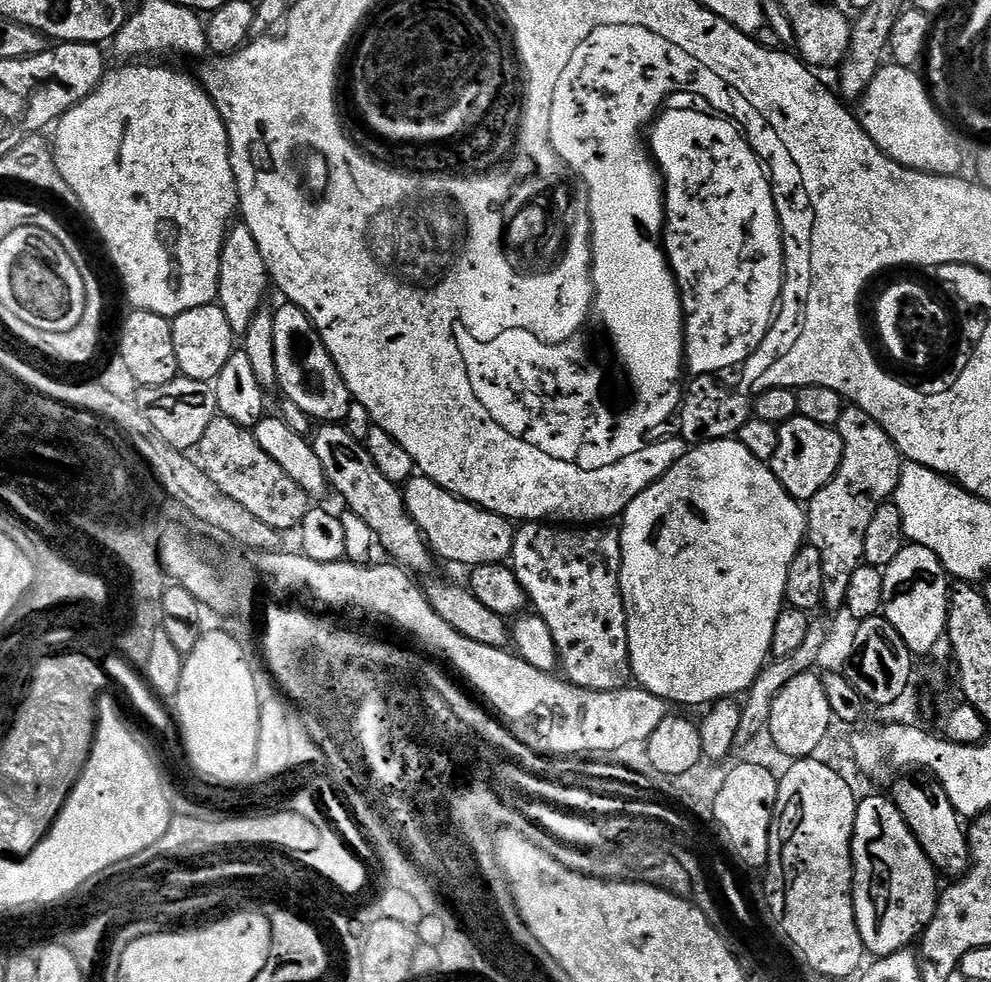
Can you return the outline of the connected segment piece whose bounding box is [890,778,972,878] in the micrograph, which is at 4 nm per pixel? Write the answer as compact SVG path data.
M908 778L897 779L900 781L893 786L892 792L890 791L890 799L896 804L902 814L906 826L910 826L910 830L916 835L916 840L922 846L926 858L930 858L930 862L935 866L937 873L941 877L952 876L948 878L959 878L963 876L968 871L972 859L970 858L970 850L968 849L968 833L965 825L962 823L962 817L954 810L950 798L946 798L943 794L932 796L931 790L926 785L919 784L916 780L904 779Z

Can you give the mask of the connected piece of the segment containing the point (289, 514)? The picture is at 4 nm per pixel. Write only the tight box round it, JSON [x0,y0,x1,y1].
[194,415,310,534]

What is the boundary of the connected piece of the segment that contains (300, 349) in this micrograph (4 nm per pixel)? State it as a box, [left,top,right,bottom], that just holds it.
[272,302,354,422]

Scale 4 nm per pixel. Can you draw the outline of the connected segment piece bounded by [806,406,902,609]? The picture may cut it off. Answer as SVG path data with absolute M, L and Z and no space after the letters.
M845 407L835 429L842 438L842 462L834 478L830 478L830 482L826 482L826 486L822 486L822 490L818 490L818 494L814 494L814 498L806 504L808 513L806 540L814 550L822 554L822 594L825 609L843 609L847 605L854 570L858 570L864 564L866 530L870 527L870 518L874 518L874 510L878 510L878 506L889 503L895 497L902 463L901 454L894 446L890 434L886 434L886 430L882 430L882 426L878 426L878 422L874 422L874 418L870 418L870 414L866 414L861 408Z

